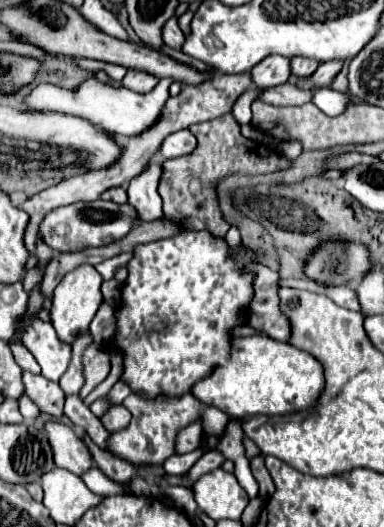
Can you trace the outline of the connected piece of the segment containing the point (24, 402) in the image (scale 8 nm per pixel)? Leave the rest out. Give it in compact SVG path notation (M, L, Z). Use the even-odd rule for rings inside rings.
M23 396L23 398L19 400L19 406L21 406L21 414L23 414L23 418L25 418L25 424L33 424L35 418L41 414L39 408L37 408L27 396Z

